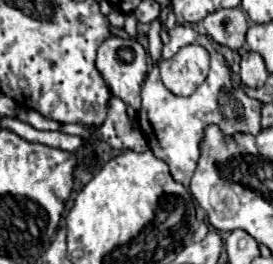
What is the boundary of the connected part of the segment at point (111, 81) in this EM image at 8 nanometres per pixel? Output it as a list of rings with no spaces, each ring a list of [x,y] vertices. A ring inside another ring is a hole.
[[[108,37],[98,47],[96,69],[114,97],[124,99],[130,109],[138,111],[140,87],[148,71],[144,47],[136,39]]]

